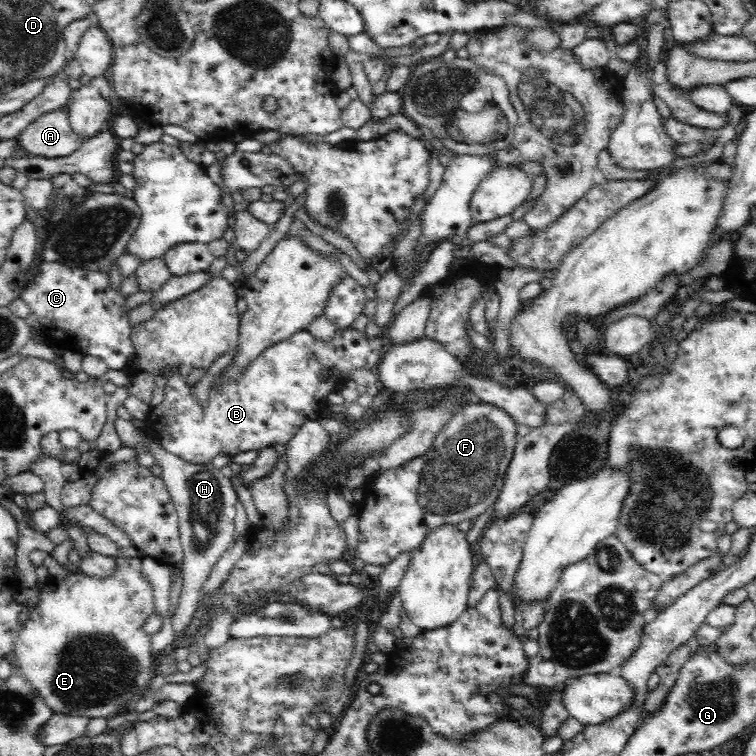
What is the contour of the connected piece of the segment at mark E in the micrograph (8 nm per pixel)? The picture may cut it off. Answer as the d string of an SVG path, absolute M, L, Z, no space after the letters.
M118 556L116 559L115 573L105 579L98 579L88 575L70 575L66 580L55 582L50 578L42 588L41 597L36 605L31 605L30 620L26 621L24 628L20 630L18 638L14 639L14 655L20 661L20 673L24 675L24 679L28 684L32 685L32 689L36 689L44 703L50 707L52 712L60 712L64 714L77 714L78 716L88 716L96 718L100 716L109 717L116 713L122 706L134 705L147 690L149 681L154 676L154 664L159 657L150 656L150 640L149 636L142 632L141 628L144 621L152 614L154 608L154 598L152 597L152 586L148 583L147 577L142 577L142 569L139 566L140 559L124 558Z

